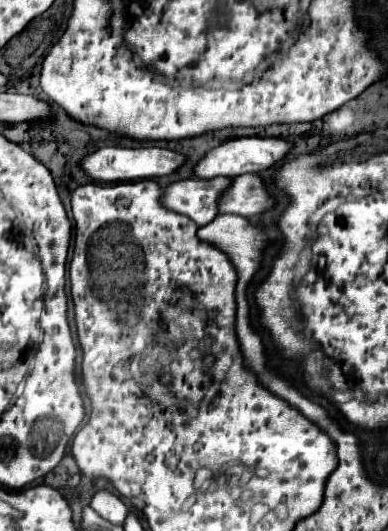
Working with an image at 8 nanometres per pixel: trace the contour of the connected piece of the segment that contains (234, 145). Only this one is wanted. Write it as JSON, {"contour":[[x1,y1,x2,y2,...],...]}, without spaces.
{"contour":[[240,137,240,139,230,139,226,143,222,143,220,147,208,151,204,155,204,159,200,159,200,163,196,165,196,175,198,177,238,177,244,173,260,173,264,169,274,167,276,163,280,163,288,153,290,153,292,145,280,137]]}

